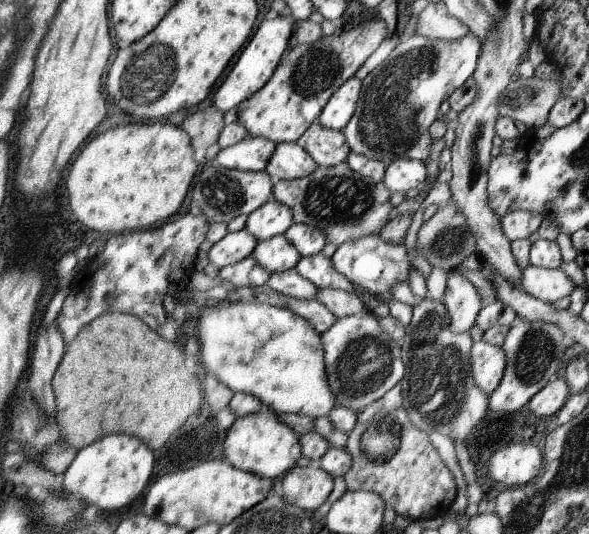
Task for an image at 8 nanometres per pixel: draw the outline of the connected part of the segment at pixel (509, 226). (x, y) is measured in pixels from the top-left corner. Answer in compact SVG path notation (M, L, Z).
M514 210L507 213L500 219L504 236L513 243L515 240L528 239L534 234L543 218L532 210Z

